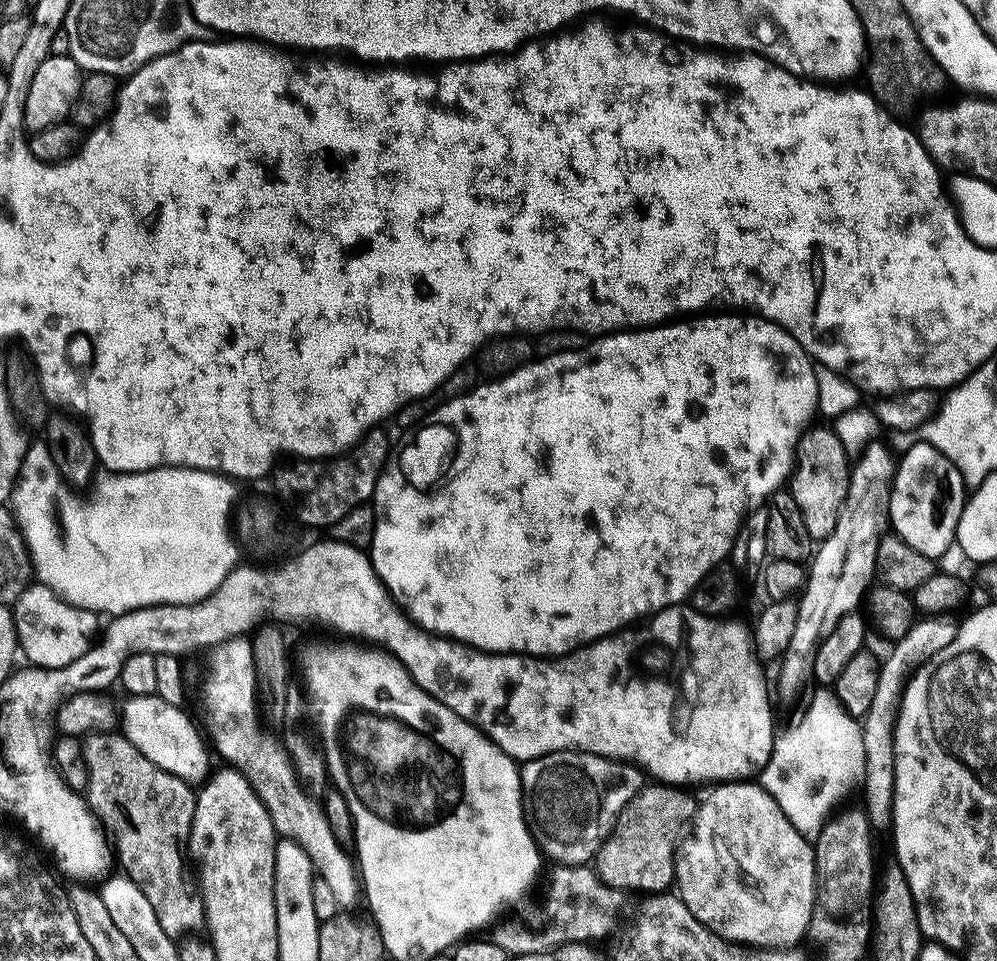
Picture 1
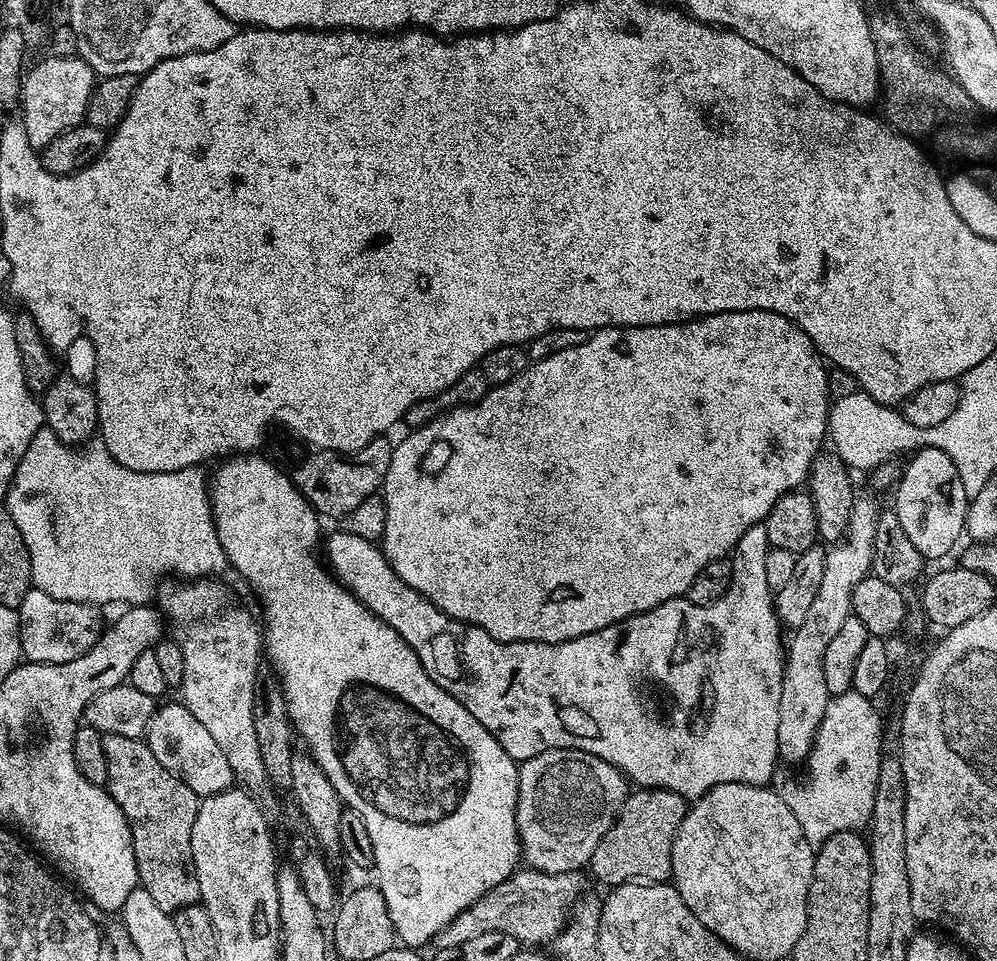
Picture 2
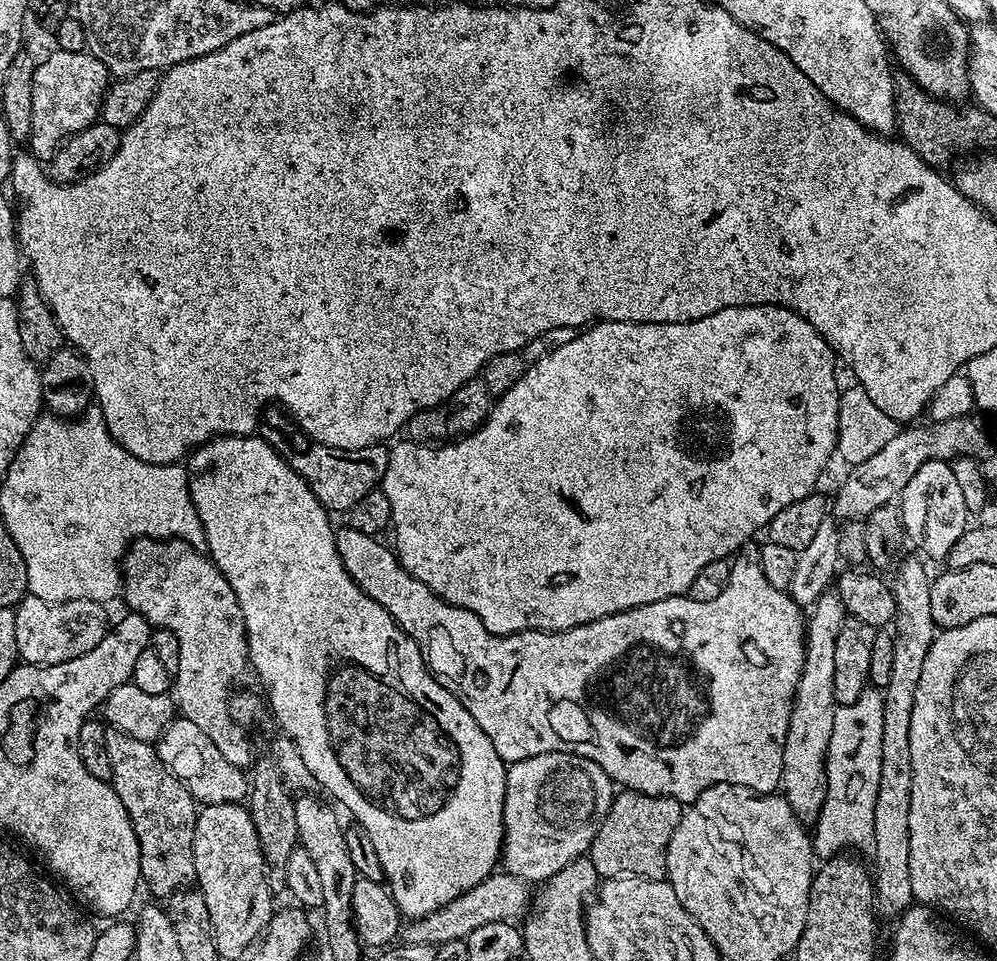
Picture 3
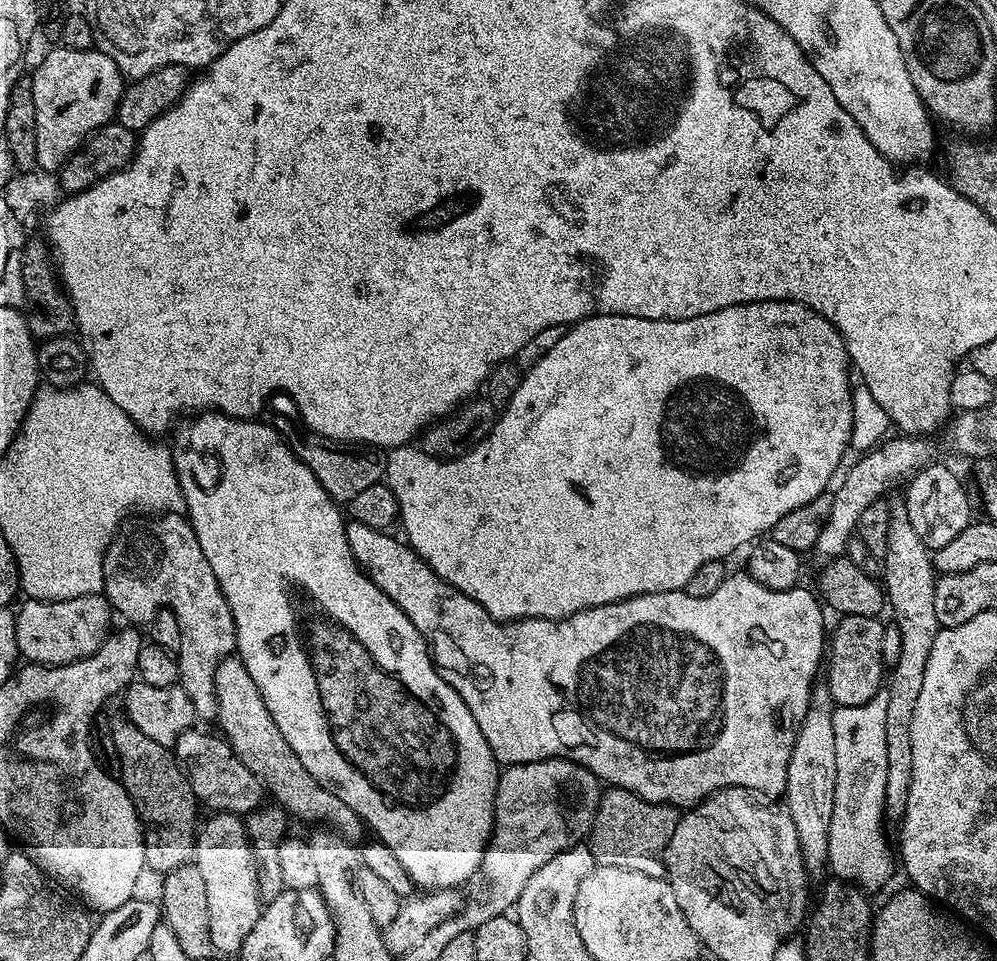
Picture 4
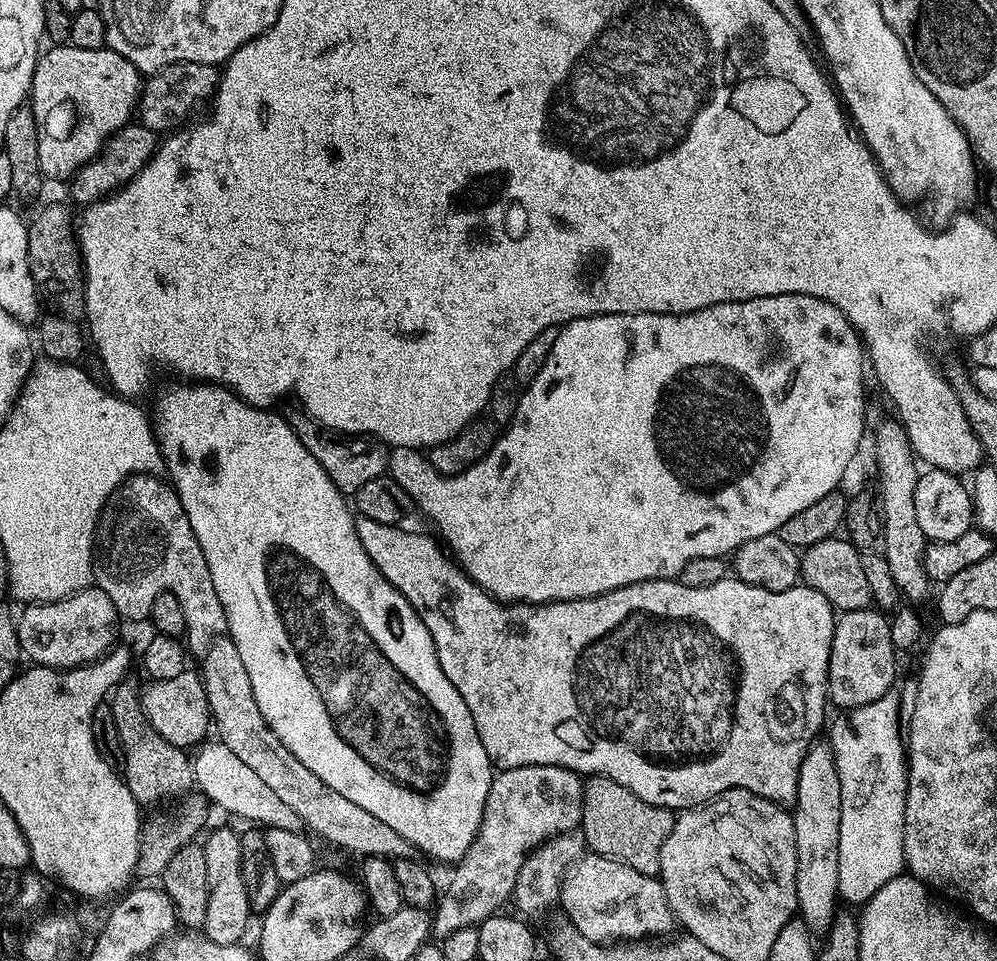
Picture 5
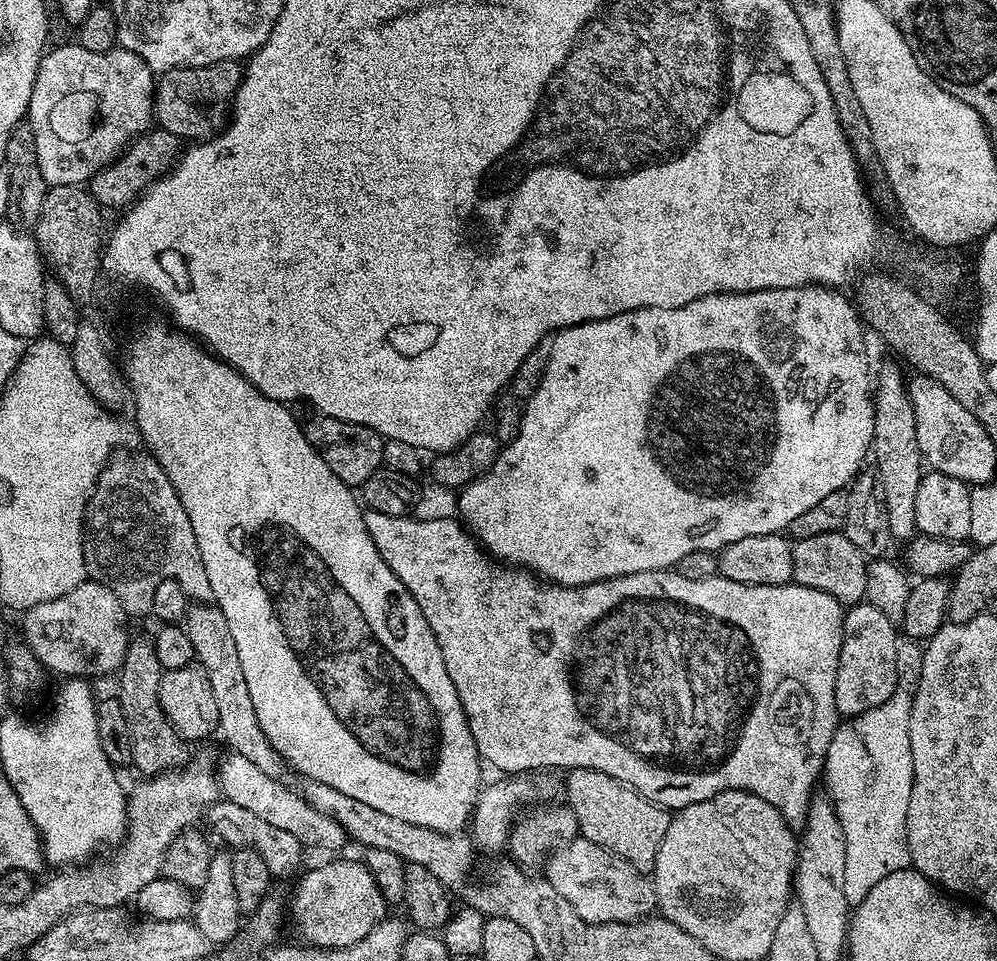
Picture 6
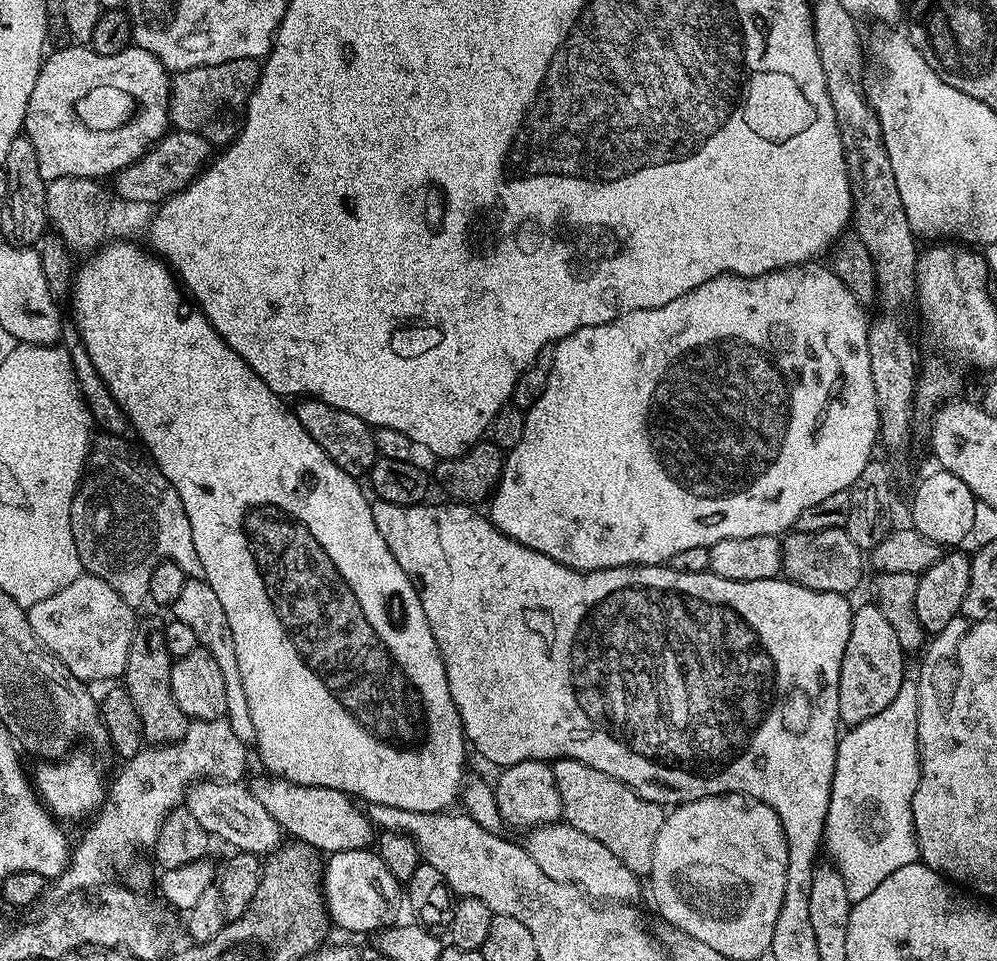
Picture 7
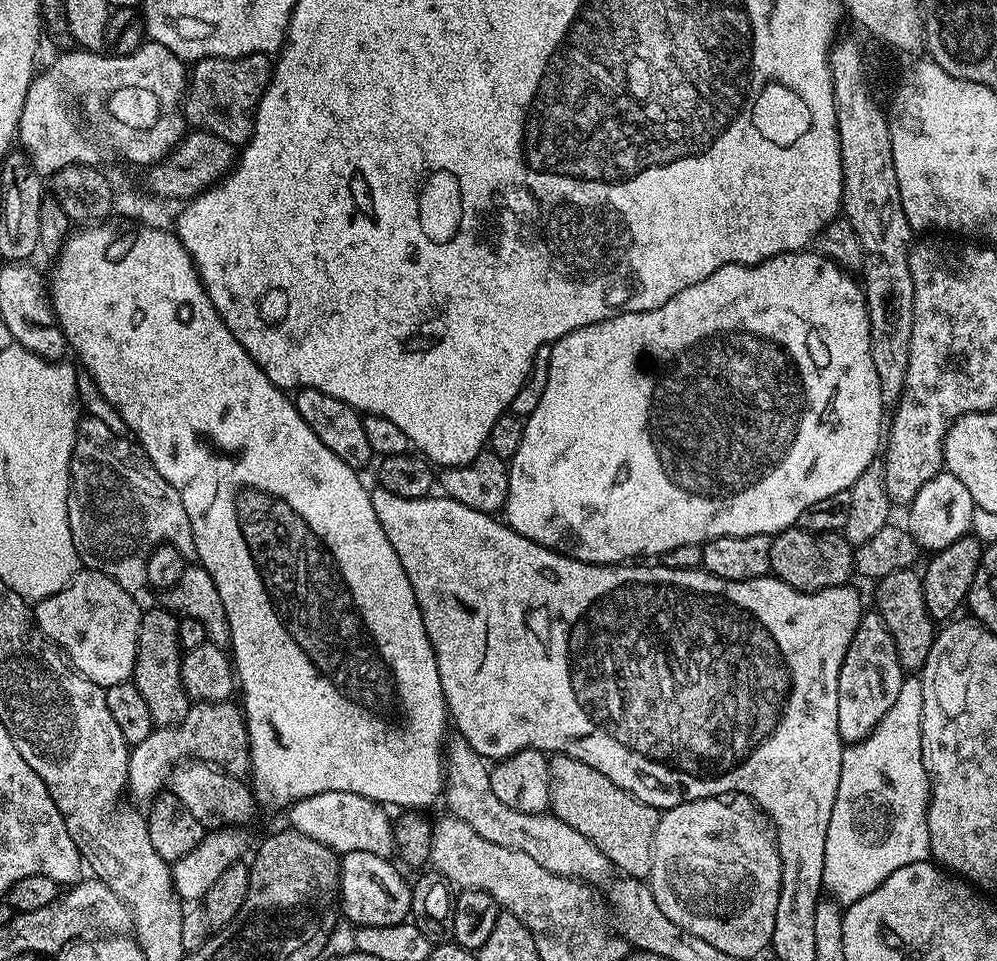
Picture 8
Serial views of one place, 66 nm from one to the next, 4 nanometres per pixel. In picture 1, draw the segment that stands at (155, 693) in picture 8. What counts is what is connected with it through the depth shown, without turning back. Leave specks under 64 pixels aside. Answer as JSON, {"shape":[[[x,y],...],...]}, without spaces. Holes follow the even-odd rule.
{"shape":[[[116,730],[91,733],[83,755],[88,767],[86,799],[89,805],[99,814],[105,825],[111,826],[115,822],[116,808],[120,808],[121,814],[128,819],[128,824],[117,826],[116,836],[114,832],[114,852],[118,857],[119,867],[120,864],[124,867],[121,868],[123,875],[134,881],[142,894],[146,894],[150,906],[154,906],[154,914],[158,914],[158,922],[162,922],[162,928],[168,936],[180,938],[185,935],[183,932],[187,928],[196,928],[199,924],[201,927],[205,923],[204,898],[200,895],[189,857],[186,855],[188,835],[192,833],[192,819],[196,809],[193,785],[154,766],[154,762],[150,762],[150,758],[146,758],[146,754],[138,750],[138,746],[131,744],[127,736]]]}

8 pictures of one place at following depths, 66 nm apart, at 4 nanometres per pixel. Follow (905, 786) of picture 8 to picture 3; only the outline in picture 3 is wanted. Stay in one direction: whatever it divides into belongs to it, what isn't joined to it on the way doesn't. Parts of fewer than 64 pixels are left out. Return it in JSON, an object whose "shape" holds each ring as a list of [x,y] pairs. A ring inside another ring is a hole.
{"shape":[[[869,687],[853,704],[836,708],[828,756],[824,759],[824,805],[814,822],[812,847],[815,855],[827,858],[841,850],[867,849],[874,834],[874,798],[878,798],[878,774],[882,774],[883,691]]]}

